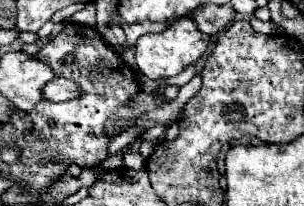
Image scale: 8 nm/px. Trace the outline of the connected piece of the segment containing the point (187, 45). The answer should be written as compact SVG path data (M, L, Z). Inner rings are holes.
M180 18L178 22L174 22L168 30L160 32L160 34L144 34L138 38L136 64L138 64L140 72L152 80L170 78L170 76L180 74L184 68L194 66L202 58L202 54L206 52L210 42L212 42L212 38L208 34L200 32L192 18Z

